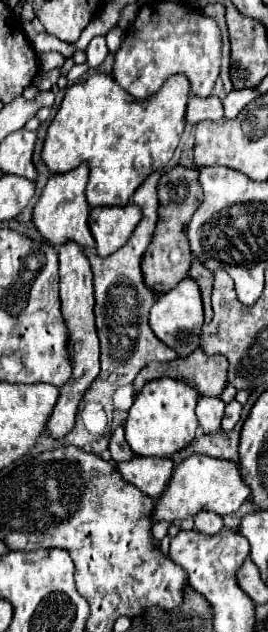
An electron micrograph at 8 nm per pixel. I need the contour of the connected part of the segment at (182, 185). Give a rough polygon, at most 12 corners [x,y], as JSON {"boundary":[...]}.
{"boundary":[[198,169],[158,183],[154,237],[142,259],[148,289],[188,275],[184,229],[202,201]]}

